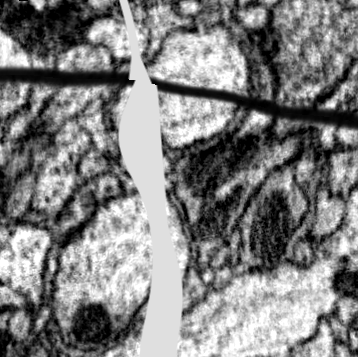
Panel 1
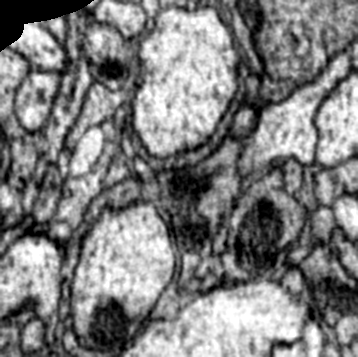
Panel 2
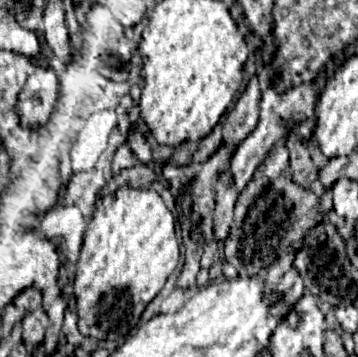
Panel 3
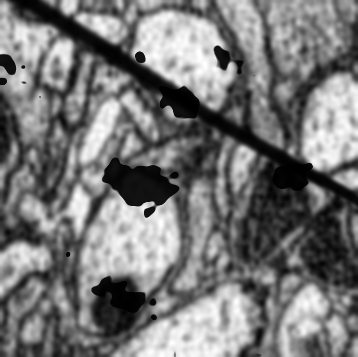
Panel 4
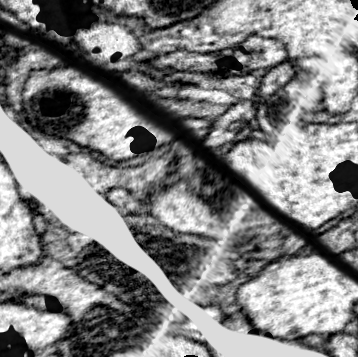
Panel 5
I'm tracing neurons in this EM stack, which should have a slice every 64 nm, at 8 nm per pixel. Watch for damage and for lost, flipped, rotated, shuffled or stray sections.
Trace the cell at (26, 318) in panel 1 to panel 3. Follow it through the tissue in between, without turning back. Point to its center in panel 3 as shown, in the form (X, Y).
(35, 325)

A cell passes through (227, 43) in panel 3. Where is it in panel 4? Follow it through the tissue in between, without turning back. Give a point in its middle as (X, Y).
(180, 75)

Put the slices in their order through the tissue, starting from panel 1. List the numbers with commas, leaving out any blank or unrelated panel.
1, 2, 3, 4, 5

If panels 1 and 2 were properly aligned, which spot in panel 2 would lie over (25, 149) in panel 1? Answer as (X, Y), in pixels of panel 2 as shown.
(50, 167)

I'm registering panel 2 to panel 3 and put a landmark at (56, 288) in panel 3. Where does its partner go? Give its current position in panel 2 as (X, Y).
(52, 295)

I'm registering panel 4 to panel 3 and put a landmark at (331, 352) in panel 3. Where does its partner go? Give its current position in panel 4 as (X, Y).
(338, 341)

